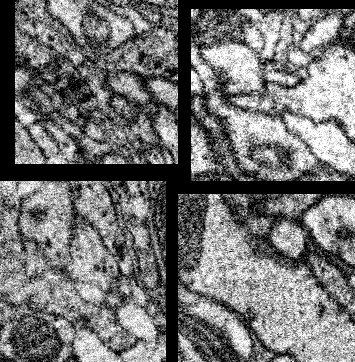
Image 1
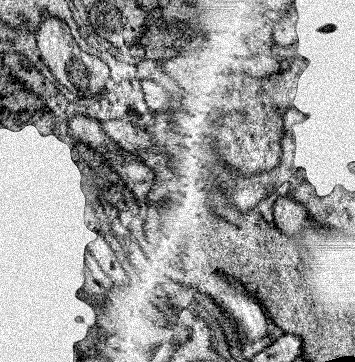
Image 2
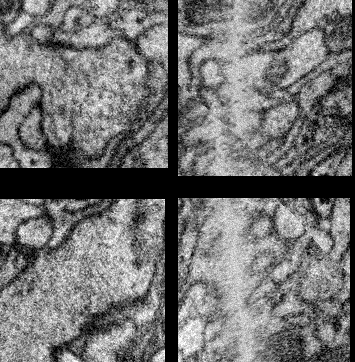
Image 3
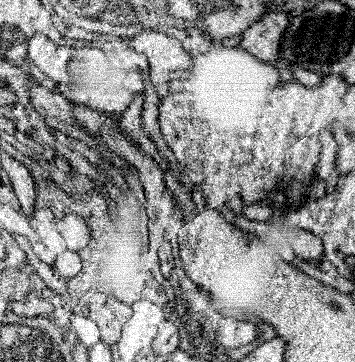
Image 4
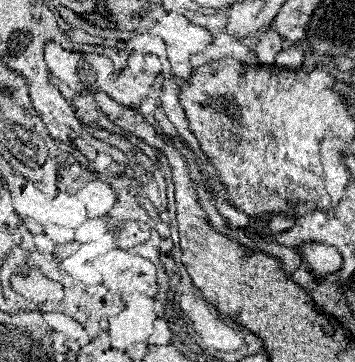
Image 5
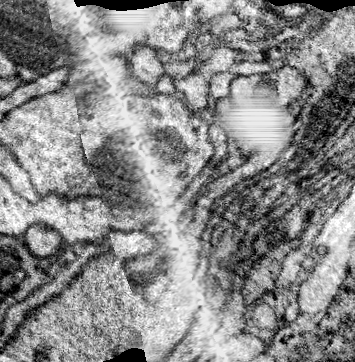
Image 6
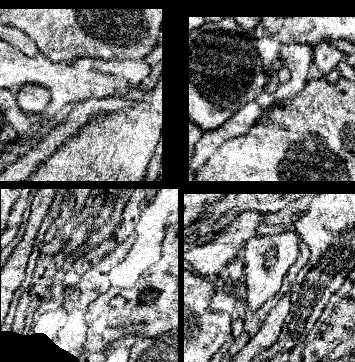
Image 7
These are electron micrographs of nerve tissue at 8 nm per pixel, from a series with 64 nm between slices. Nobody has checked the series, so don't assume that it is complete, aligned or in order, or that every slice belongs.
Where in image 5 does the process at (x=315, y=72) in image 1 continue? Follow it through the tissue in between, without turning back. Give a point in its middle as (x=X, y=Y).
(x=267, y=135)

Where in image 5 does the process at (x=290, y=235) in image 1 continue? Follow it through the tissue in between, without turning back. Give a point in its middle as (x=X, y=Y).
(x=324, y=260)

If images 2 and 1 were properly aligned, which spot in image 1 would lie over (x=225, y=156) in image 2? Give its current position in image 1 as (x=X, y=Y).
(x=241, y=159)

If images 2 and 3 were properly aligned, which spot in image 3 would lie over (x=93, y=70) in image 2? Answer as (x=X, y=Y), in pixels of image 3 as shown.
(x=263, y=63)

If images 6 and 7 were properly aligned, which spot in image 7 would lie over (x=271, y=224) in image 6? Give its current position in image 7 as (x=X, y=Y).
(x=89, y=221)

